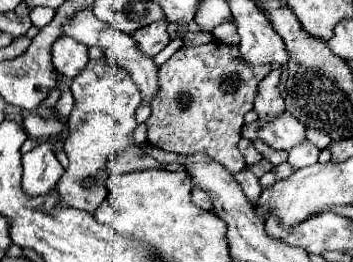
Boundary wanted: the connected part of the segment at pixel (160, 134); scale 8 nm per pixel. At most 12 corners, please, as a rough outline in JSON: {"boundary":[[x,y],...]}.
{"boundary":[[237,45],[181,47],[159,69],[147,141],[231,175],[271,65]]}

